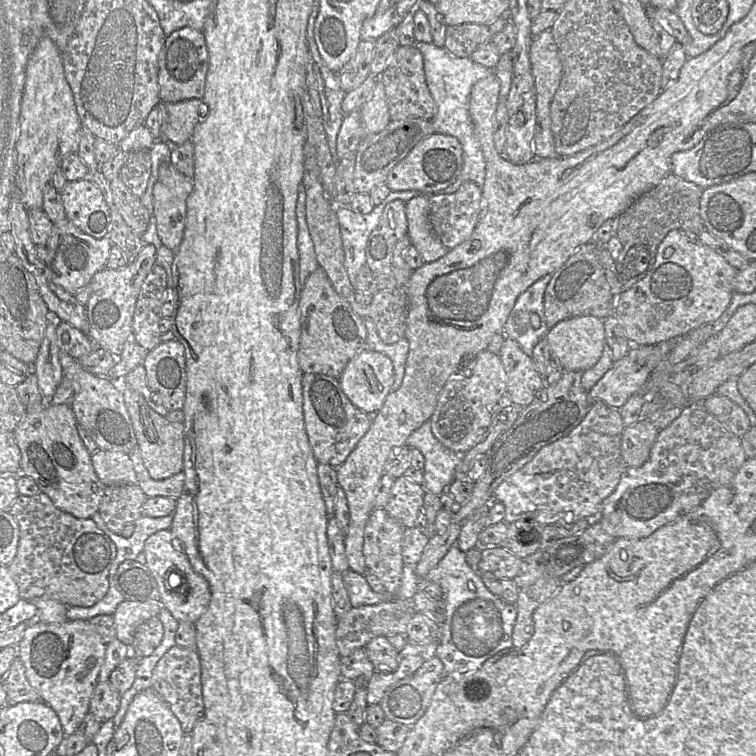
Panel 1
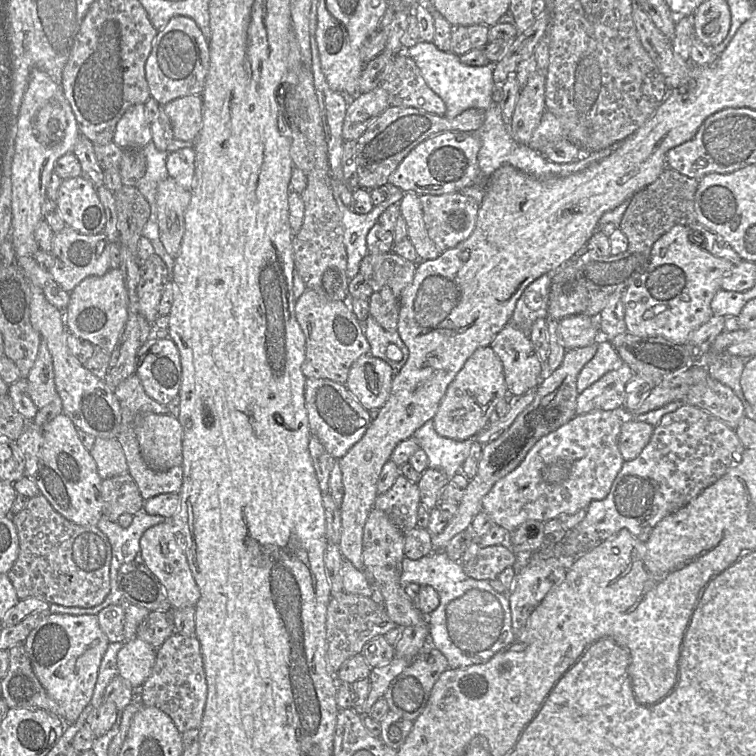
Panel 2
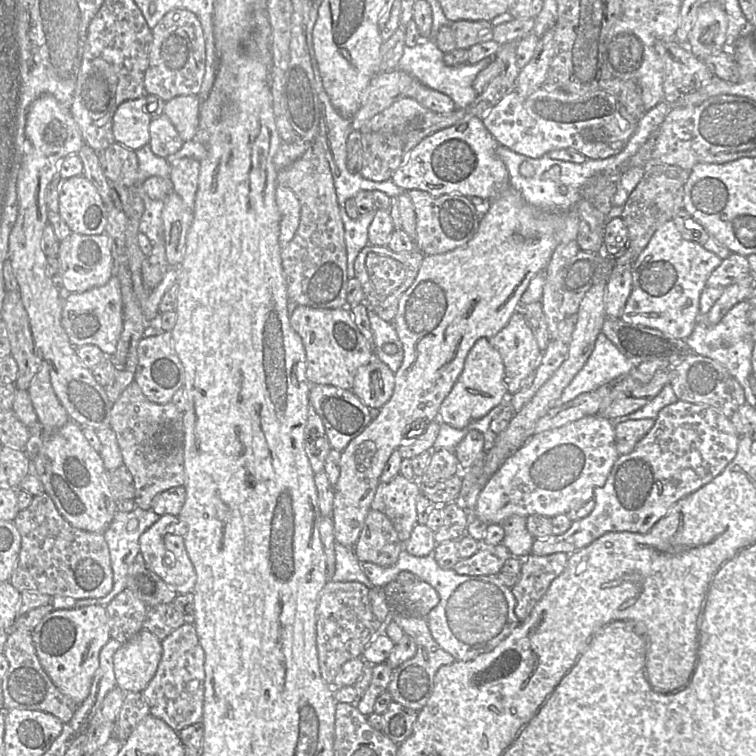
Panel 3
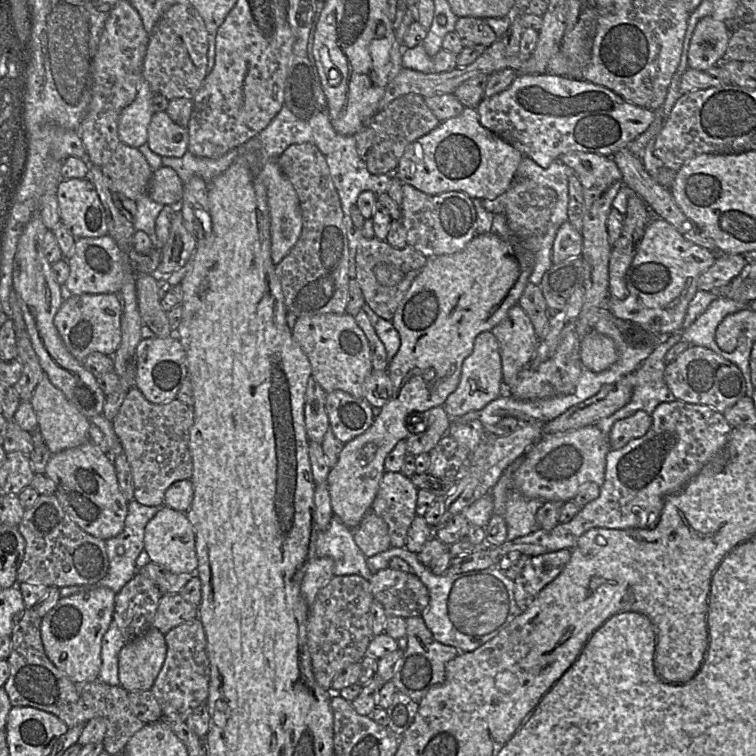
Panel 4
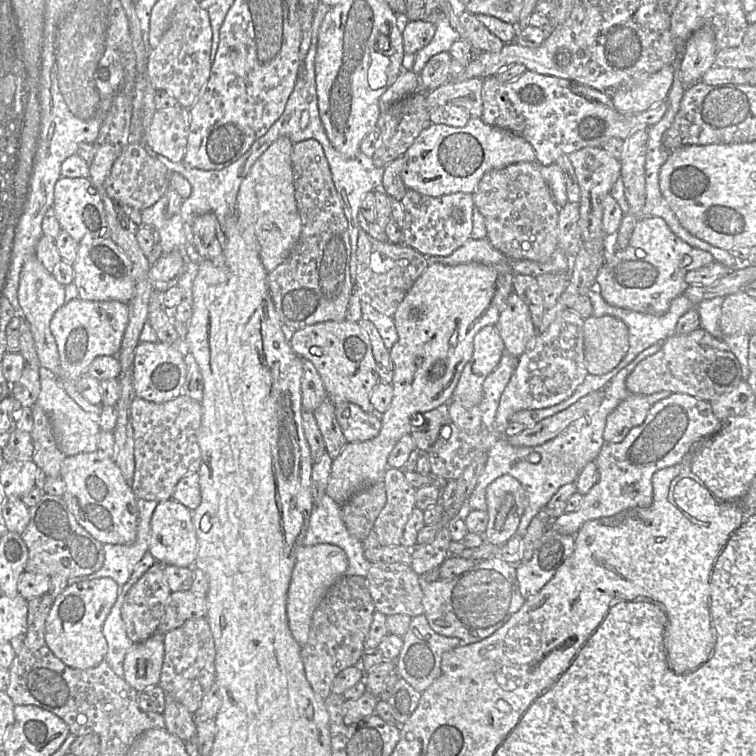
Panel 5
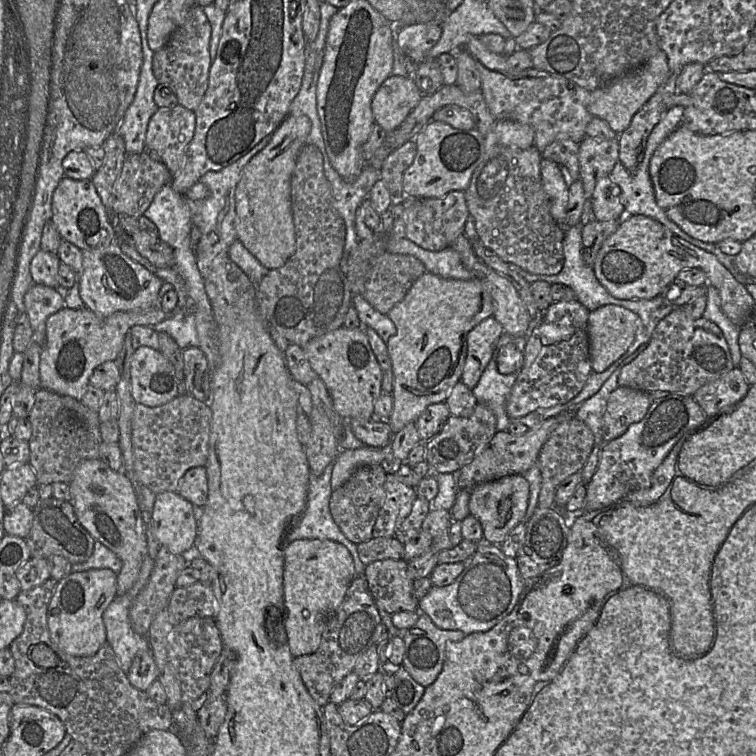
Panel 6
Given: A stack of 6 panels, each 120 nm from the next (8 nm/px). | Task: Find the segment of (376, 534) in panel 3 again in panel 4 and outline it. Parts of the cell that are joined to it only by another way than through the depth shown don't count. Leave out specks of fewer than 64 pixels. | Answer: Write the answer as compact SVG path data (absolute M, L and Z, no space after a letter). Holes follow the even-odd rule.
M369 510L360 525L354 529L354 541L366 558L391 548L388 526Z

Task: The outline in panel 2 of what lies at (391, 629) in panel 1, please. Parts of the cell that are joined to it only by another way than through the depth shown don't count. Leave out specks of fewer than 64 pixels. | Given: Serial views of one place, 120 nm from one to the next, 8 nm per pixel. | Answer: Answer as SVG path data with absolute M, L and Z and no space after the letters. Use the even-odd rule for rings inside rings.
M346 592L331 596L326 613L326 662L327 669L336 677L341 665L362 652L363 646L377 636L385 635L397 625L388 617L384 605L377 604L371 597Z

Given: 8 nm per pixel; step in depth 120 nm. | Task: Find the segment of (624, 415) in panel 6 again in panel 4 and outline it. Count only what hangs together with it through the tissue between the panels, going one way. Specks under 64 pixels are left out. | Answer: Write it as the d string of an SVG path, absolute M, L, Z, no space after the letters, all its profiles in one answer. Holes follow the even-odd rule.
M644 410L617 420L608 435L612 449L621 449L632 439L643 436L651 427L652 416Z

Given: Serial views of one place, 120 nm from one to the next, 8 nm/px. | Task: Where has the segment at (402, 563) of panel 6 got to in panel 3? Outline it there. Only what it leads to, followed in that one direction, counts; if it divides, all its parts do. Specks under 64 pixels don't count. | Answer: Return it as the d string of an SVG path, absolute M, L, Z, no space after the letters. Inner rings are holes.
M394 580L382 589L390 612L404 617L426 618L439 602L437 591L422 580L409 584Z

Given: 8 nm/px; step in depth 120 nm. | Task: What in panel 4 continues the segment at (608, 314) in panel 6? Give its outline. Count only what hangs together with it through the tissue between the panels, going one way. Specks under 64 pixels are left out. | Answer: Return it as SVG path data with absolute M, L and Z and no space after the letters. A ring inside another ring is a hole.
M592 329L581 339L580 356L584 367L602 372L617 361L618 352L610 337Z

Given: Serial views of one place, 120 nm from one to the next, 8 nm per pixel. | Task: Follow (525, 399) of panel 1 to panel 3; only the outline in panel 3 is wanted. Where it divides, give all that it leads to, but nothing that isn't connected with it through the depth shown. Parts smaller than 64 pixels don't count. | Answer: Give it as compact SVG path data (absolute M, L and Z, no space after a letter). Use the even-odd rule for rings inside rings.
M520 309L513 313L504 328L488 339L502 358L507 391L514 394L536 369L543 351Z

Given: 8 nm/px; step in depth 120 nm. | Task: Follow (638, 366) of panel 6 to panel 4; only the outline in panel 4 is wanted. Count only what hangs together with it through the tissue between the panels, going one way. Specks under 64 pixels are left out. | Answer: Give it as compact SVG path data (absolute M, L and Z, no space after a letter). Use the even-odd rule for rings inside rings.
M690 345L667 363L664 380L676 399L706 404L721 413L746 396L746 382L741 369L720 354L702 346Z

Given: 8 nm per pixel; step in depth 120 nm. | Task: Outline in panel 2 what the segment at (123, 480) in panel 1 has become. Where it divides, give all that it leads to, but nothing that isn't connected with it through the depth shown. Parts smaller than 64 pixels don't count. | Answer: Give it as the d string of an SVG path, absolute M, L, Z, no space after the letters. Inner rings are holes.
M96 438L90 453L103 480L128 472L126 457L117 438Z

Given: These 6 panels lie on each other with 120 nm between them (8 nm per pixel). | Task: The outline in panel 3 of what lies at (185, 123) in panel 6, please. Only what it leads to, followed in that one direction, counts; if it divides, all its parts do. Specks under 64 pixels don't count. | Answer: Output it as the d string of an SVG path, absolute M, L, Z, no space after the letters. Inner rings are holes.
M164 113L151 120L149 131L151 150L159 157L166 158L178 152L184 143L178 131Z

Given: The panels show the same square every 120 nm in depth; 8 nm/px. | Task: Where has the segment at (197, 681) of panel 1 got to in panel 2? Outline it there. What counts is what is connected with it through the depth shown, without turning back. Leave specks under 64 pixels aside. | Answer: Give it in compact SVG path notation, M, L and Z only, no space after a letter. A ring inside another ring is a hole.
M170 635L156 651L152 672L140 689L135 690L144 706L154 706L173 720L180 733L199 729L207 699L207 683L201 648L195 636Z

